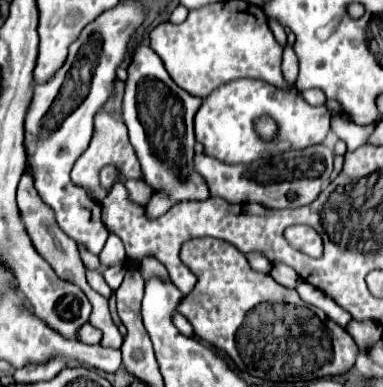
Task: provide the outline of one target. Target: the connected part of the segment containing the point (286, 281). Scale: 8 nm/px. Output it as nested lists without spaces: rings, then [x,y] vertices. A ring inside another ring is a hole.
[[[272,263],[272,271],[270,275],[284,287],[296,287],[298,285],[298,275],[294,269],[290,269],[288,265],[282,263]]]

